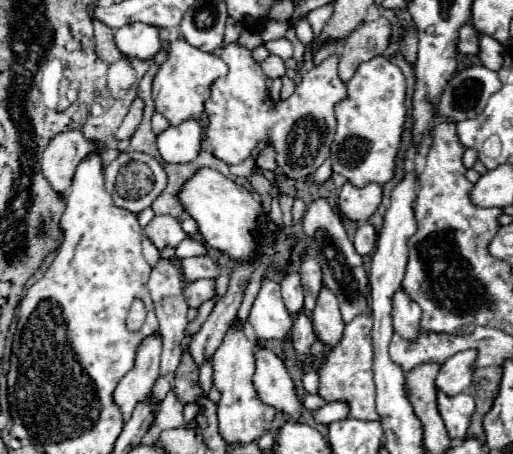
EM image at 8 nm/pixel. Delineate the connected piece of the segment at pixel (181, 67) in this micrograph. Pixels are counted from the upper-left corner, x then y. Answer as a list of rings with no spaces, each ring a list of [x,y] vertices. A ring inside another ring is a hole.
[[[183,38],[169,42],[167,58],[159,64],[159,70],[153,76],[151,84],[155,110],[161,112],[169,120],[169,124],[183,122],[183,118],[195,118],[203,126],[203,122],[207,122],[207,118],[203,118],[203,98],[207,98],[209,84],[223,74],[227,74],[227,64],[219,56],[201,52]]]

